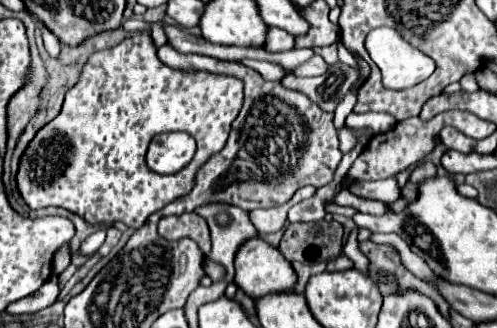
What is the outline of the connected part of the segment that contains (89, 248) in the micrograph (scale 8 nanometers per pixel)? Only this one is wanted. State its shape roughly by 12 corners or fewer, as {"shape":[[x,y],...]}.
{"shape":[[104,229],[92,233],[78,253],[86,257],[94,255],[104,243]]}

